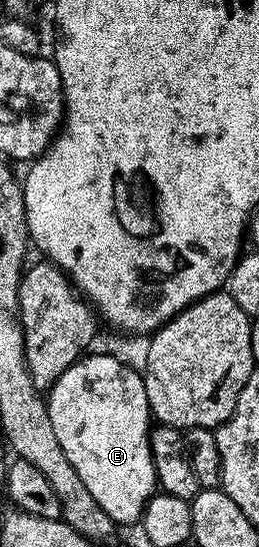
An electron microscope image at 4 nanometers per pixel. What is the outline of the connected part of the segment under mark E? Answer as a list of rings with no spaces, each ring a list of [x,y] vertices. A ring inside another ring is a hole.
[[[88,353],[65,368],[61,376],[52,385],[46,395],[49,420],[53,420],[53,432],[57,441],[65,451],[65,457],[77,476],[85,480],[85,488],[93,495],[93,500],[105,508],[105,512],[116,524],[123,522],[138,523],[143,517],[143,512],[157,493],[155,481],[155,465],[151,455],[151,431],[153,419],[149,400],[145,396],[143,375],[138,369],[126,366],[119,358],[111,354]]]

